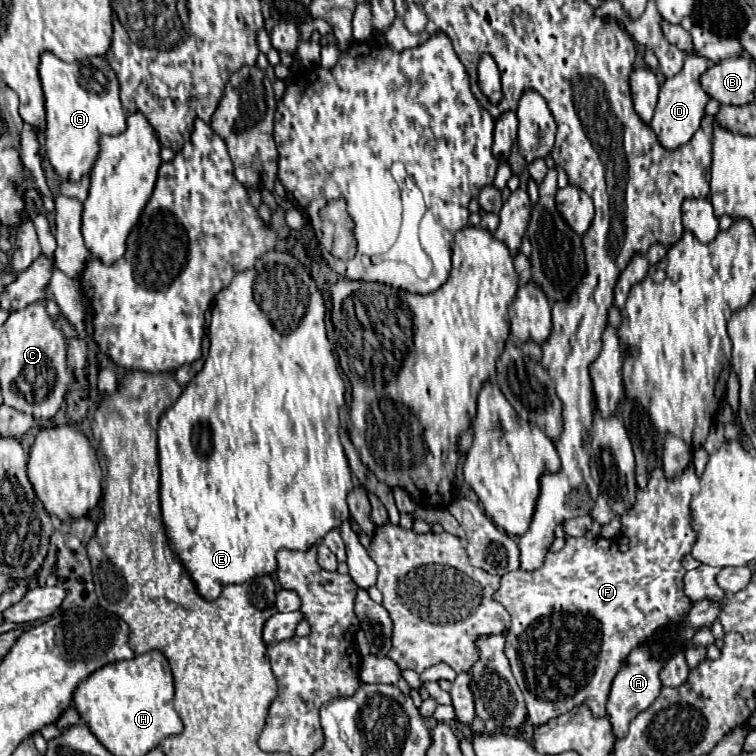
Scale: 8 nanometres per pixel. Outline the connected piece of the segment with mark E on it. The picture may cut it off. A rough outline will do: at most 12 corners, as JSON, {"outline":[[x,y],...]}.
{"outline":[[289,253],[217,293],[159,419],[197,593],[349,519],[345,383]]}

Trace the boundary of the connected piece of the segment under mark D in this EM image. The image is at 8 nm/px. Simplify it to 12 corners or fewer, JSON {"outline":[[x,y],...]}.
{"outline":[[689,53],[659,91],[649,123],[673,151],[697,131],[713,61]]}

